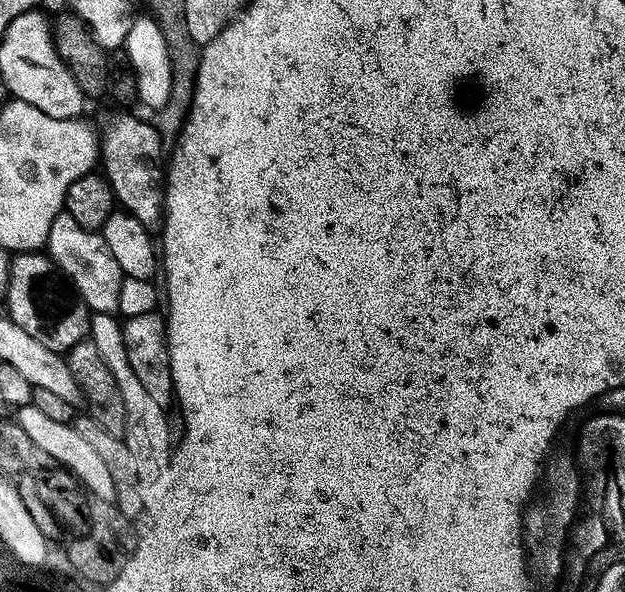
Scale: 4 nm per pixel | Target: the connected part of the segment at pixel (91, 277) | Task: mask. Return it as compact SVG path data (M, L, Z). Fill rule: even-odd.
M67 210L59 212L50 226L46 252L54 258L56 267L67 277L76 295L93 313L117 311L122 273L99 231L88 232L78 226L74 218L70 218Z

